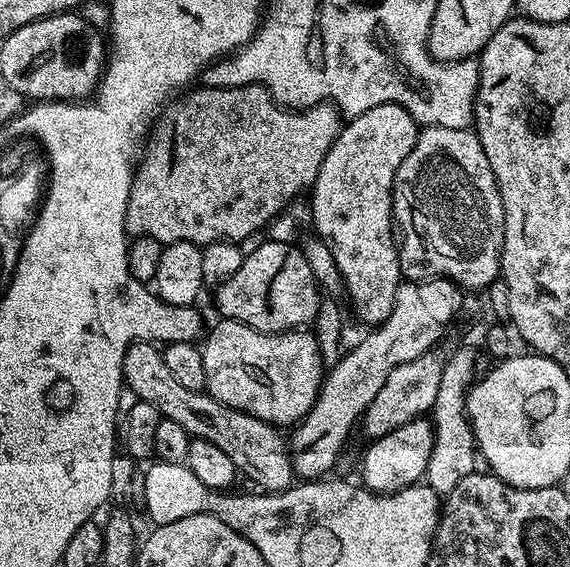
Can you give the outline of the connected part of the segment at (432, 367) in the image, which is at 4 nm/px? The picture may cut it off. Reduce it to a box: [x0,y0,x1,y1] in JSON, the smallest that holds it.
[361,351,445,438]

